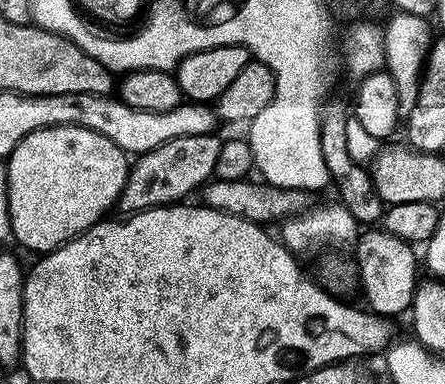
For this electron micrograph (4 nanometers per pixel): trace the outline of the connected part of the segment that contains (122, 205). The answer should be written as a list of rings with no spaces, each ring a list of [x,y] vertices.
[[[215,133],[185,135],[169,139],[148,153],[138,154],[130,166],[130,173],[119,197],[118,208],[124,214],[140,213],[142,209],[156,209],[158,205],[182,202],[191,192],[202,190],[215,177],[219,156],[223,153],[223,141]]]

